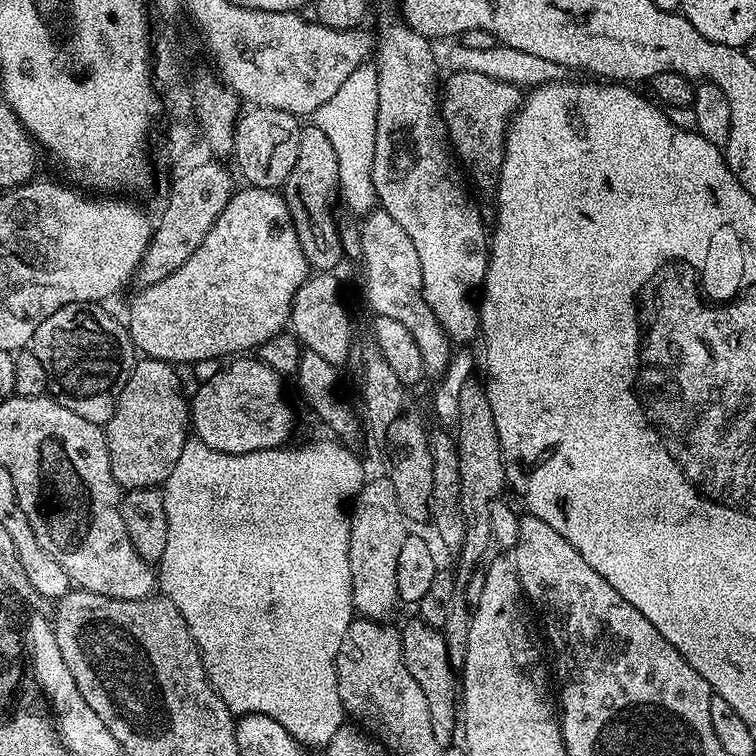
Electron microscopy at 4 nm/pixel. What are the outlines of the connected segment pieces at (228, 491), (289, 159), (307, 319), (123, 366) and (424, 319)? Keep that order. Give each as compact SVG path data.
M197 438L188 439L186 446L182 446L178 466L170 470L170 478L166 478L162 486L168 537L166 550L158 562L159 587L162 592L164 588L163 595L172 600L174 606L178 606L182 618L186 618L186 626L190 626L190 634L198 646L206 674L216 687L217 694L226 702L228 709L233 714L260 712L264 716L274 718L292 735L297 744L317 750L323 749L328 740L334 738L334 734L338 734L338 730L346 724L346 713L338 694L336 655L342 638L348 633L348 628L354 619L348 553L351 534L348 507L366 481L363 466L348 449L351 447L345 446L339 439L327 439L320 440L317 444L310 444L306 448L281 446L246 454L226 454L214 450Z
M252 106L241 115L236 122L232 151L234 161L251 187L276 190L288 183L290 170L294 170L294 162L298 162L301 127L301 121L286 110Z
M317 273L305 280L292 304L290 326L307 351L321 355L328 364L340 366L349 359L354 341L350 318L340 298L340 284L334 277L333 273Z
M99 303L71 304L61 306L38 326L32 335L31 351L36 353L38 362L46 366L51 395L66 410L74 410L86 422L94 422L101 426L107 425L108 419L120 404L120 395L134 370L138 359L138 349L132 342L132 336L123 323L120 324Z
M383 210L369 212L363 217L359 229L362 242L360 256L364 260L364 288L368 291L368 304L373 308L373 313L395 318L402 322L402 326L406 326L406 330L410 330L410 334L414 334L414 342L418 342L425 369L445 369L454 355L454 348L424 297L422 262L418 262L418 250L414 250L410 234L406 234L406 230L402 230L402 226L398 226L398 222L394 222L394 218L390 218L390 214Z

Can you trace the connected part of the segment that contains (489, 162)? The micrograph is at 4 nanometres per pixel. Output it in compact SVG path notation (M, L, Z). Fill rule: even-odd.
M452 72L449 80L442 84L440 94L440 117L448 131L448 142L461 165L468 167L468 172L476 180L491 185L499 177L500 167L504 161L504 137L508 125L522 104L522 92L515 84L507 84L494 78L486 78L486 74L473 72Z

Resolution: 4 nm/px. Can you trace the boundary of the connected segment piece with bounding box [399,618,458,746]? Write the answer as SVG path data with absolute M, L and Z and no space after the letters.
M413 618L405 628L399 629L402 654L410 678L422 686L426 702L430 706L430 726L434 726L434 738L441 746L448 746L452 735L458 732L458 674L450 666L443 631L430 626L425 620Z

